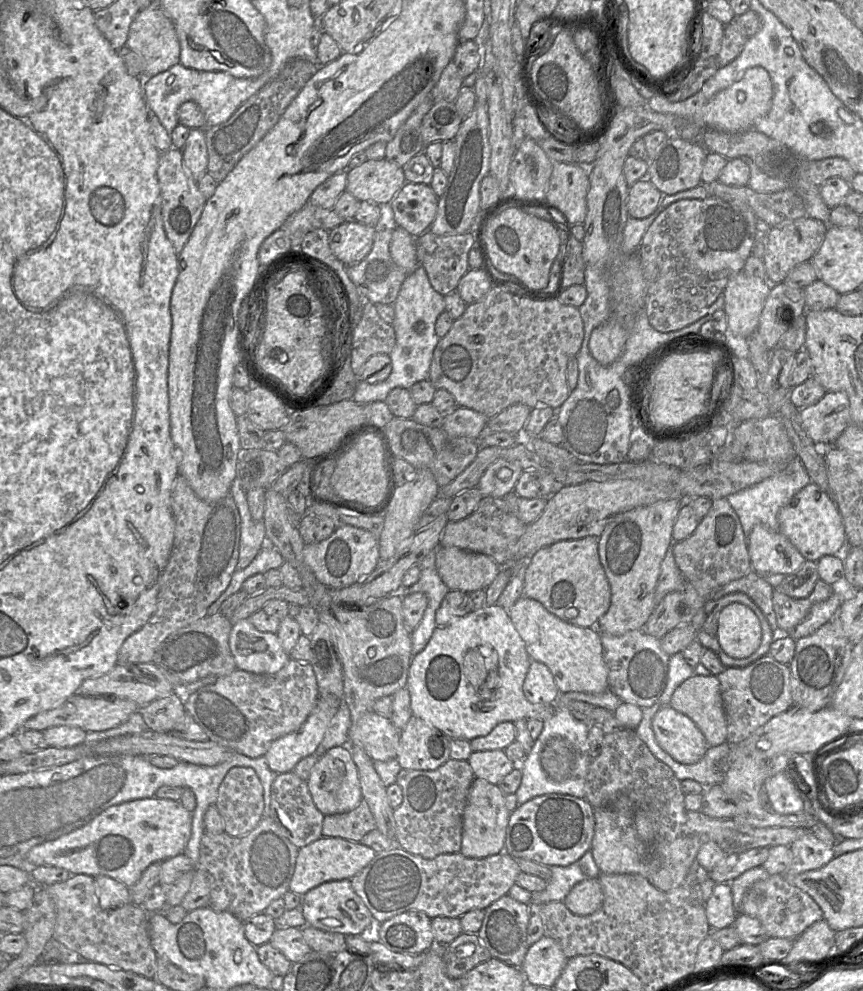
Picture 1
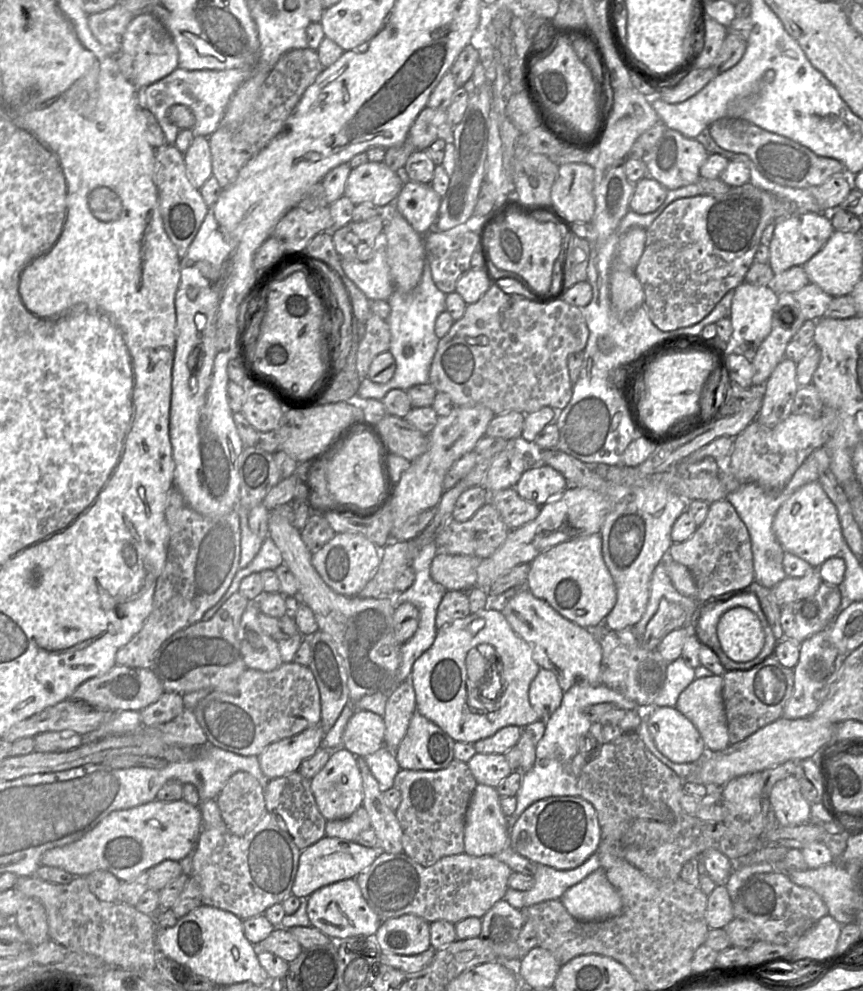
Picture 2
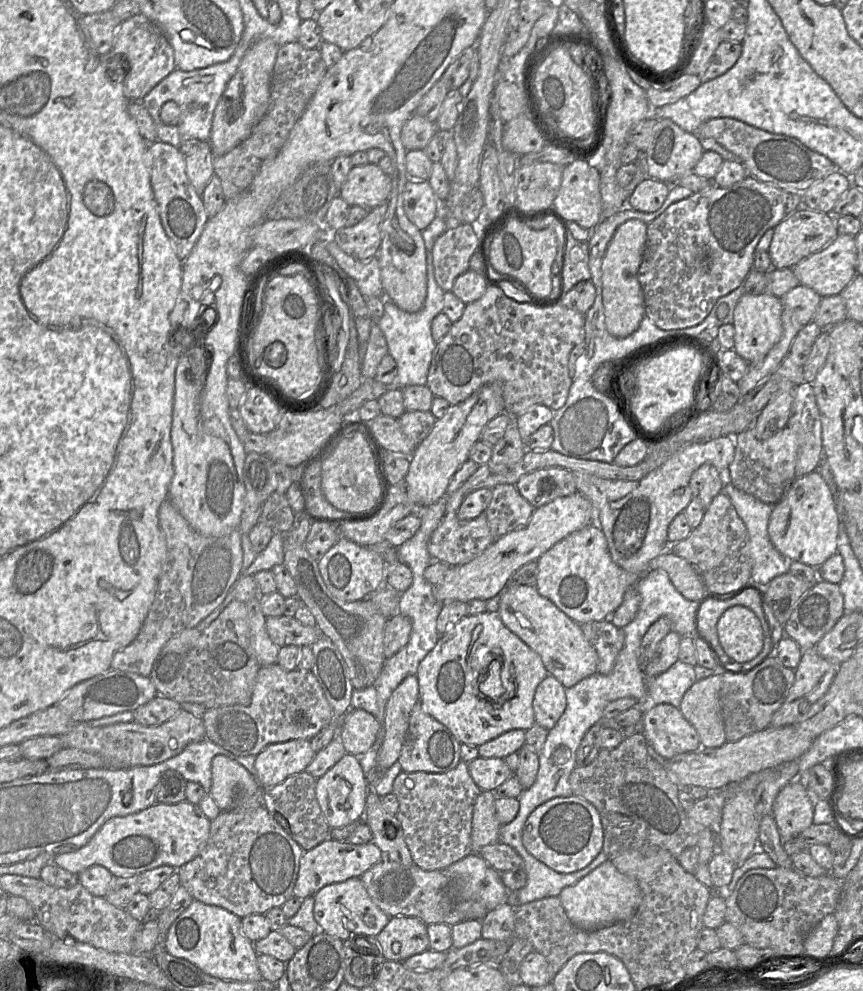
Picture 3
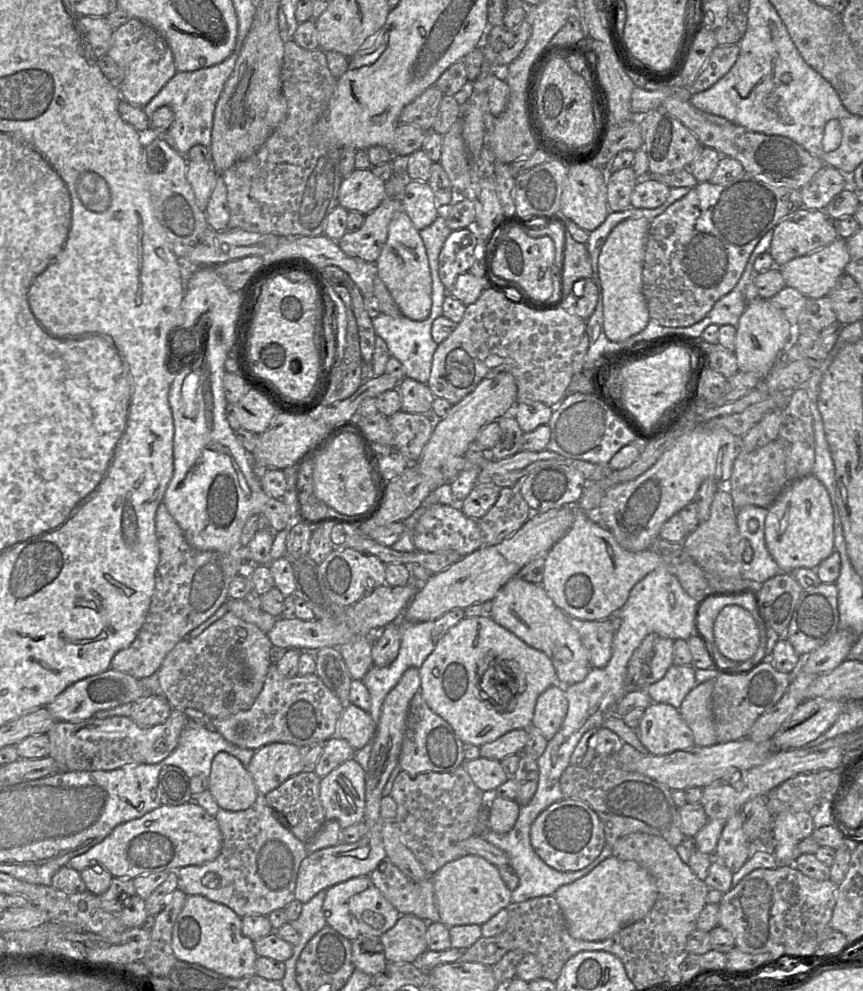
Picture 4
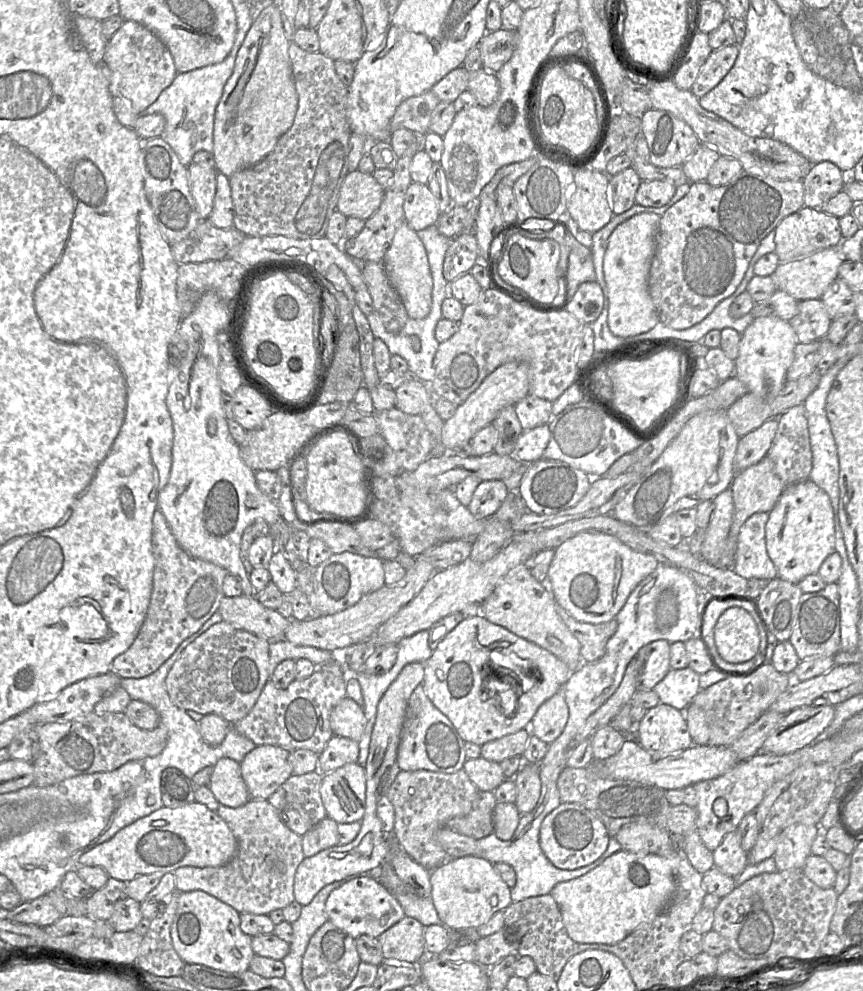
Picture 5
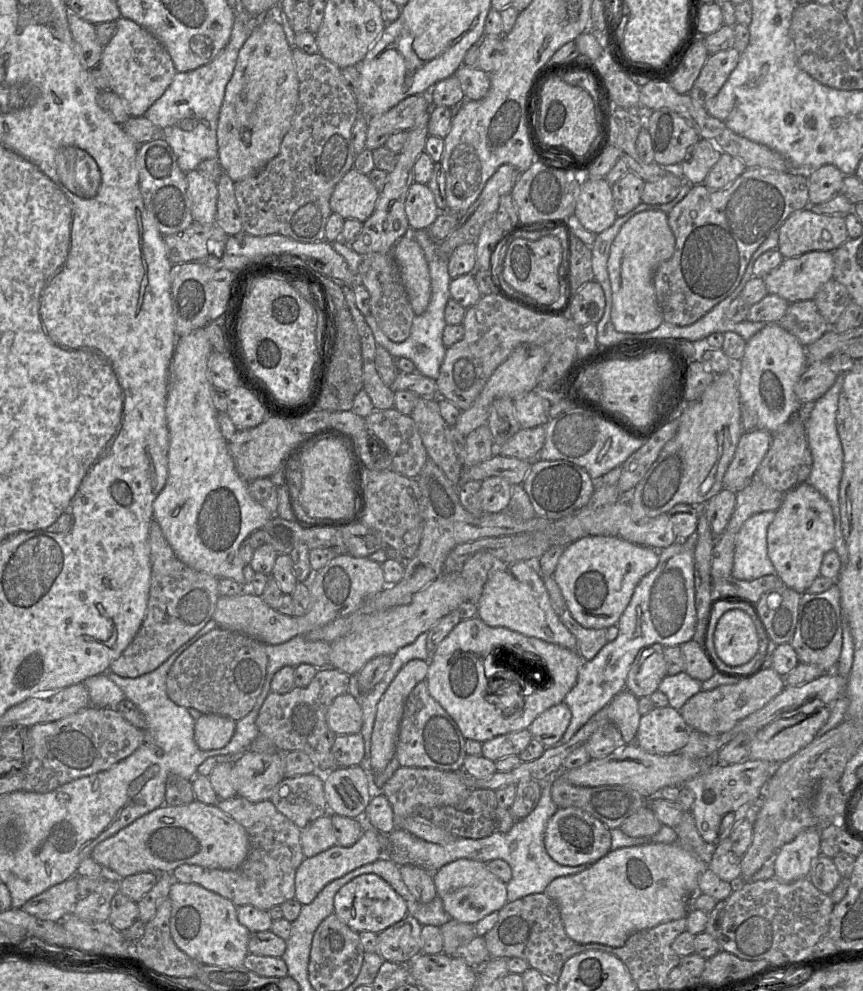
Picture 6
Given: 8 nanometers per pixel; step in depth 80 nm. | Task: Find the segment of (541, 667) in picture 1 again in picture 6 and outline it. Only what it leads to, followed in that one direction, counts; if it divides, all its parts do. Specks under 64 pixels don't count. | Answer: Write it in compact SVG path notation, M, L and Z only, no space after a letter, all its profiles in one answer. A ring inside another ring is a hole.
M565 702L548 708L530 725L529 731L532 738L546 748L556 746L567 730L571 717L571 710Z

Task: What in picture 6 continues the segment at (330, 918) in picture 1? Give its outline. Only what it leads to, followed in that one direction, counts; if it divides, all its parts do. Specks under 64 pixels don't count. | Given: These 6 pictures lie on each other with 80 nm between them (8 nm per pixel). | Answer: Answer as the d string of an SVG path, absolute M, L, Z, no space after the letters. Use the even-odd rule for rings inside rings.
M363 874L342 886L334 897L334 913L351 929L376 934L401 921L407 914L405 900L381 877Z

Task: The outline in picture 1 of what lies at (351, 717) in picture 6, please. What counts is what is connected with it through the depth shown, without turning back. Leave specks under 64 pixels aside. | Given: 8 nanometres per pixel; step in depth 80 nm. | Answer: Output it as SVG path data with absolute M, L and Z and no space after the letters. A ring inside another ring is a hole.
M370 711L349 728L349 744L358 745L373 761L397 759L400 732L391 720Z

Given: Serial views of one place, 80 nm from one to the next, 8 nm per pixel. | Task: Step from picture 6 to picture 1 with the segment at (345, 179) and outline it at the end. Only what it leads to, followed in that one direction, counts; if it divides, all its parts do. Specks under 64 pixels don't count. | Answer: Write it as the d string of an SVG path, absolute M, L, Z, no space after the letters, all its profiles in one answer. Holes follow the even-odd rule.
M367 159L348 170L346 191L359 201L388 206L406 182L403 168L396 163Z

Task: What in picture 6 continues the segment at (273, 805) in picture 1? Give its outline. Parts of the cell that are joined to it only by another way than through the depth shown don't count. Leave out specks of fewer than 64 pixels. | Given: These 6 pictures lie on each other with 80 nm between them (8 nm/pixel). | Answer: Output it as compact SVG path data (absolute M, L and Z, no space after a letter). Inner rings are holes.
M314 772L284 778L269 799L277 810L300 829L329 812L324 793L323 774Z

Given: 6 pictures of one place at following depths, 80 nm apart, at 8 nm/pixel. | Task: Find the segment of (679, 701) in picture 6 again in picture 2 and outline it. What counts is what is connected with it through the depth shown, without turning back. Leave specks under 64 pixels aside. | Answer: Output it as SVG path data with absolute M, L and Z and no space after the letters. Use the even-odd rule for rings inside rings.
M682 657L668 663L664 686L654 701L654 707L675 707L681 692L696 678L695 668Z

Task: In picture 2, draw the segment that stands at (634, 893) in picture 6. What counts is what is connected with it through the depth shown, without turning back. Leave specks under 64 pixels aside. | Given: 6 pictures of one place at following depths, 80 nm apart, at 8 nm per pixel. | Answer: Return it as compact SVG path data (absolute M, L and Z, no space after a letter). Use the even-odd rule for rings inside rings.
M600 867L567 889L560 902L579 921L603 921L618 915L622 900Z

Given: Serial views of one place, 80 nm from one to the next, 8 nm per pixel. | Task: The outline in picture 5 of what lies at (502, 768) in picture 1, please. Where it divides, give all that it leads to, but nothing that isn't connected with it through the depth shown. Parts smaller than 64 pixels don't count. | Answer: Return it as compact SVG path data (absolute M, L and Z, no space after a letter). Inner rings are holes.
M482 757L466 759L463 769L479 791L494 792L506 780L499 763Z

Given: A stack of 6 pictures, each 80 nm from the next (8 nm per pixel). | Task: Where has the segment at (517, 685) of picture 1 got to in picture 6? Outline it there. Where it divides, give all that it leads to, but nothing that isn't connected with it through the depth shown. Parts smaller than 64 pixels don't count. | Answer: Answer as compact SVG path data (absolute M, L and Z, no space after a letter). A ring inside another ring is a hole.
M478 616L461 620L439 644L429 661L427 683L429 694L456 721L465 739L483 743L499 735L529 729L532 722L548 708L564 702L577 682L583 659L571 650L528 637L505 627L488 626ZM520 668L525 672L520 672ZM513 669L524 677L525 689L522 709L506 715L487 699L496 697L492 686L500 672Z

